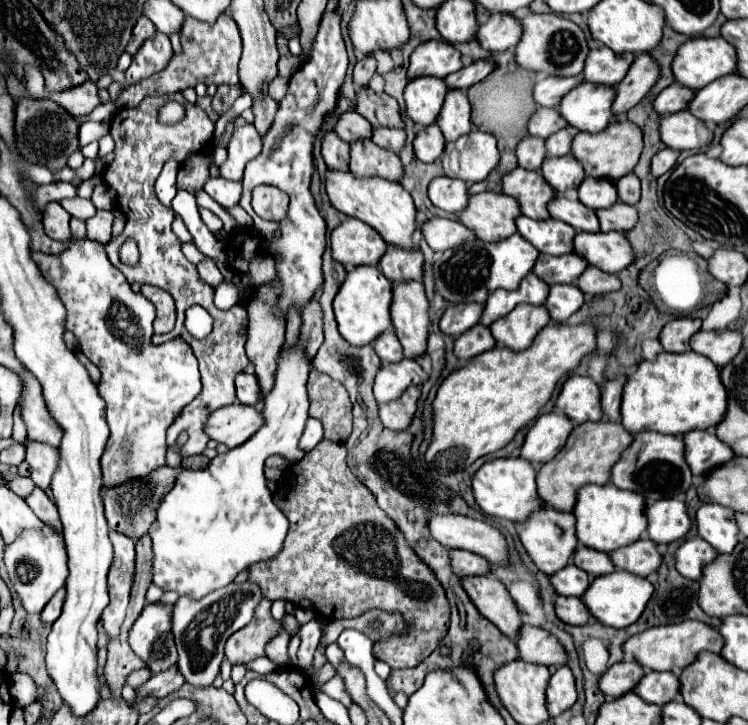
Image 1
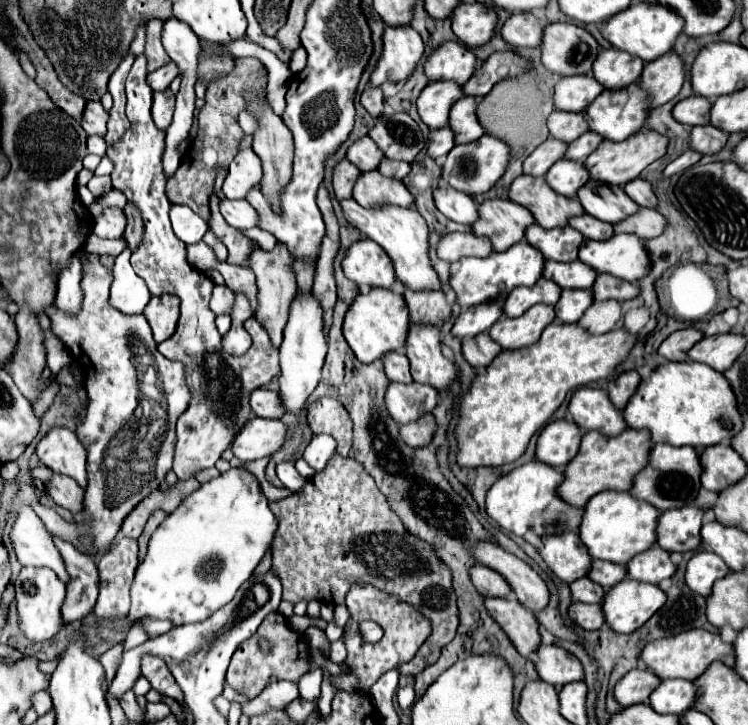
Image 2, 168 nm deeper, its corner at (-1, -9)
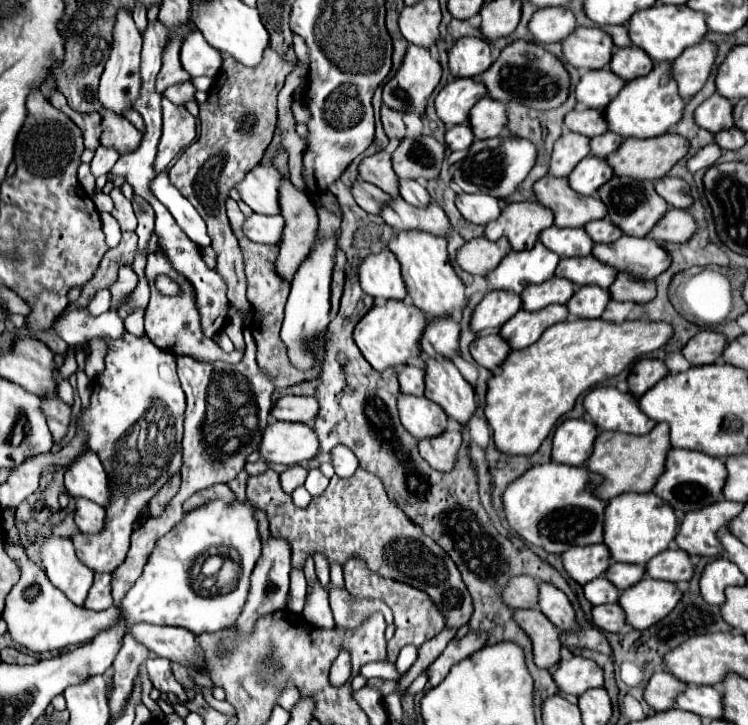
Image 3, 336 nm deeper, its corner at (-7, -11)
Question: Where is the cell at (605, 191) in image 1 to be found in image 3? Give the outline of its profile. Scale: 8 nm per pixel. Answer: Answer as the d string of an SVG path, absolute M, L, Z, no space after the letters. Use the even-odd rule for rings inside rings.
M613 177L599 189L599 197L609 209L611 221L625 233L633 237L647 237L649 231L655 227L655 223L667 213L669 205L661 199L661 195L655 191L653 181L637 181L627 177Z

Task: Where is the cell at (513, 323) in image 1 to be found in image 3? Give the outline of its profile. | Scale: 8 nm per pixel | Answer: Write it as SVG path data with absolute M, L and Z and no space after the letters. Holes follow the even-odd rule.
M547 305L541 311L517 311L511 321L507 321L501 327L501 337L513 347L513 349L525 349L531 343L535 343L545 329L549 329L555 323L565 321L567 307L565 305Z

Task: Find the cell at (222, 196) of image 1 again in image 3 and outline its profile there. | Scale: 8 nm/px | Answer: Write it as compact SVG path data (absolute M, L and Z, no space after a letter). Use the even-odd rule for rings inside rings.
M253 213L251 217L245 219L243 231L255 243L279 245L281 243L281 235L283 235L283 227L285 227L285 223L283 223L281 215L259 215L259 213Z

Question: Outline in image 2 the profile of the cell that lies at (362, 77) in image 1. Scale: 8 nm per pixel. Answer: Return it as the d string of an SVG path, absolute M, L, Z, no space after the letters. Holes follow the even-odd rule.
M367 85L363 95L361 95L361 105L373 115L373 117L379 117L381 111L383 111L383 93L381 93L381 87L371 87Z

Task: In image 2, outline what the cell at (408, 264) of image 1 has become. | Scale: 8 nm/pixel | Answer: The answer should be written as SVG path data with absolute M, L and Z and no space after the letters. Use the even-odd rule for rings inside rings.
M401 285L401 289L413 323L437 325L437 319L445 321L451 315L451 307L441 291L411 291L405 289L405 285Z

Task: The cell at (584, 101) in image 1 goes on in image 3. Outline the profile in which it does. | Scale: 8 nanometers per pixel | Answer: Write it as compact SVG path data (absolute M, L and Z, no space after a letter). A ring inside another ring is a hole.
M661 63L653 67L653 71L645 77L627 81L621 93L607 105L605 117L609 123L609 129L621 137L637 137L637 139L649 139L649 137L659 137L667 133L679 119L683 117L685 109L685 99L677 91L677 83L671 79L667 85L661 85L661 75L663 69L671 69L671 63Z

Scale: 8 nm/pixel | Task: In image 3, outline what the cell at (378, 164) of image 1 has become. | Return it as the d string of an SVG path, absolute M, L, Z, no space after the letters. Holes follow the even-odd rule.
M393 197L391 203L383 207L381 217L397 233L399 231L425 231L425 233L439 235L439 237L447 237L449 233L449 219L445 211L437 207L435 203L425 209L417 209L409 205L405 199Z

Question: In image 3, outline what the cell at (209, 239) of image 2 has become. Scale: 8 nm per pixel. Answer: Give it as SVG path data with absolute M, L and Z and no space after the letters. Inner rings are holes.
M267 47L263 63L253 69L227 55L223 59L221 71L217 73L209 89L209 99L199 105L199 141L191 143L177 159L177 163L169 169L171 183L185 199L191 201L191 205L207 223L209 237L213 239L213 249L217 251L217 271L227 281L229 303L243 317L243 327L249 313L249 301L245 297L247 281L243 275L241 249L225 213L225 199L229 197L229 191L237 183L241 183L243 177L259 163L265 147L271 143L277 123L277 95L291 71L293 65L285 63L281 55L275 53L271 47Z

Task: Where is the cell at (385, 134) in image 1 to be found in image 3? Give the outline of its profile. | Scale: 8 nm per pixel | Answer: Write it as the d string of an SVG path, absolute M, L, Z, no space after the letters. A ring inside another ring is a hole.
M401 179L399 181L399 191L401 191L401 197L407 203L411 203L413 207L427 207L431 203L429 191L421 183L417 183L413 179Z

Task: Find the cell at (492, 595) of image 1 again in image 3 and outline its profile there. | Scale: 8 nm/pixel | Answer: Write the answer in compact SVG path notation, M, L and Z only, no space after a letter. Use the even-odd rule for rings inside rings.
M539 609L515 611L515 621L533 641L533 659L541 669L555 671L561 661L561 639L557 627Z

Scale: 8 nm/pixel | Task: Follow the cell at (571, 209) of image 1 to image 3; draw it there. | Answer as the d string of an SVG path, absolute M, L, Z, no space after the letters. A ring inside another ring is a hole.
M607 217L601 221L589 221L585 225L585 231L595 243L613 243L623 235L623 231L619 227L615 227L611 223L611 219L607 219Z

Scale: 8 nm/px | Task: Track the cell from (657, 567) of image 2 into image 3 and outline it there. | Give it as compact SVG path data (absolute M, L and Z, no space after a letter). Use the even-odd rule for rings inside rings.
M667 549L647 563L647 577L661 581L689 581L695 569L683 549Z

